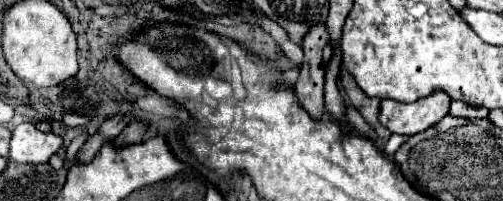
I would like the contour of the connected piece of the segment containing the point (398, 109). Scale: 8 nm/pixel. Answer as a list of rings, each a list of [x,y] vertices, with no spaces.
[[[434,91],[432,95],[414,103],[384,99],[380,109],[380,123],[388,127],[392,133],[416,135],[436,125],[442,117],[446,117],[450,101],[450,95],[444,91]]]

